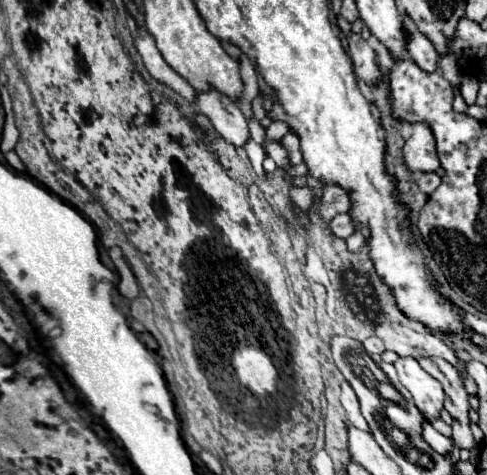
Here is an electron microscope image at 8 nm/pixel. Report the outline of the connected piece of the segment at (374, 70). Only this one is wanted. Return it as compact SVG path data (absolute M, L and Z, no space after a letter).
M351 33L347 37L347 41L349 41L349 55L353 59L355 75L361 81L365 81L369 87L377 85L377 81L381 77L381 71L375 63L375 51L367 45L367 41L359 33Z

